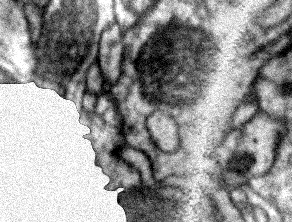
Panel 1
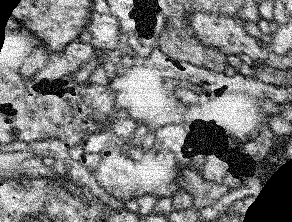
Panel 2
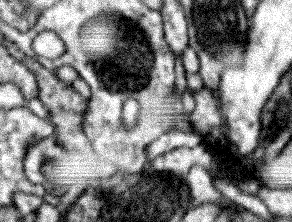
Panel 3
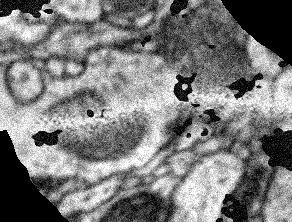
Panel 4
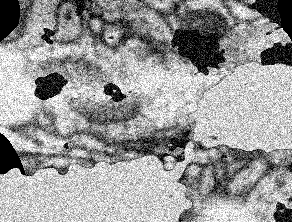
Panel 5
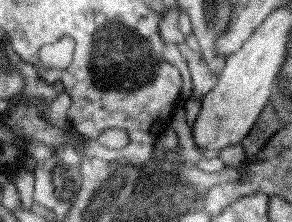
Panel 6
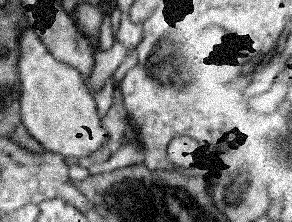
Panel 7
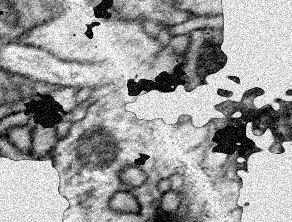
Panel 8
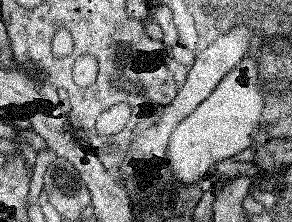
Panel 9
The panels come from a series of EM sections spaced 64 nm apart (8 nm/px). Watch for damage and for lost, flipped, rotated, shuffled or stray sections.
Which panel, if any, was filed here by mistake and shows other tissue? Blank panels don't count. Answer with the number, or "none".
2

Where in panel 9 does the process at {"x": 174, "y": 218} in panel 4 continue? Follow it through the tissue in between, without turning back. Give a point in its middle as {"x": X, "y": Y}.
{"x": 226, "y": 123}

